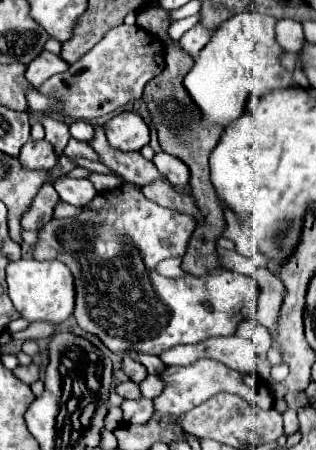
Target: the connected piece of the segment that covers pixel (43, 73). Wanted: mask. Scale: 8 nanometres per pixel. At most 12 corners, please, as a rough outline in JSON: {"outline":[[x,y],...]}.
{"outline":[[42,51],[28,65],[28,81],[40,87],[68,63],[50,51]]}

